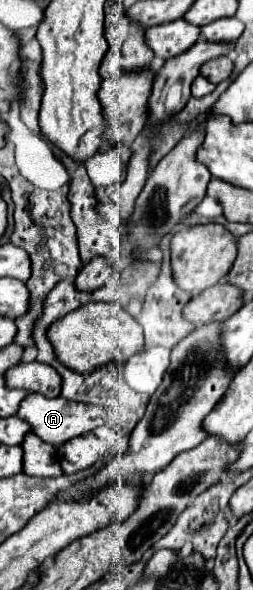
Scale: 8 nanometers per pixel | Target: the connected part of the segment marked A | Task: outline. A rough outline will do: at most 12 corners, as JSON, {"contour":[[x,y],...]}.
{"contour":[[30,393],[16,413],[50,445],[104,425],[94,405]]}

